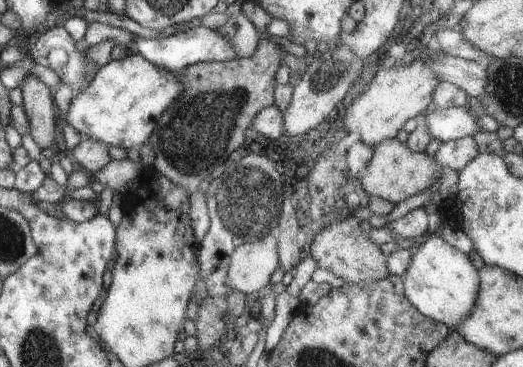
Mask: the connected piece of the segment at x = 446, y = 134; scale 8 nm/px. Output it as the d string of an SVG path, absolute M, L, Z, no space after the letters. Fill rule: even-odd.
M468 106L436 108L422 117L420 122L424 122L429 127L433 139L441 139L443 142L466 136L473 137L476 132L482 129Z

